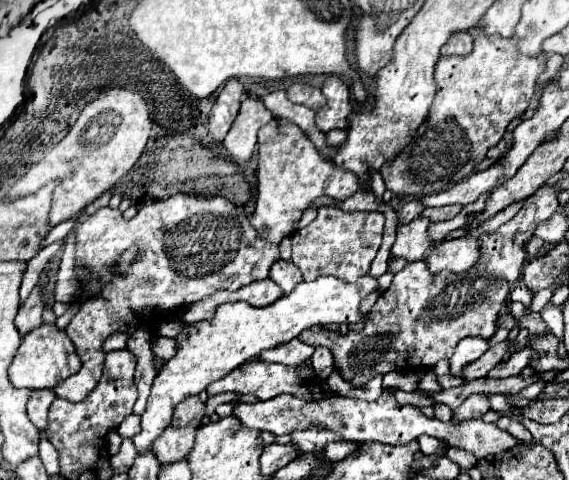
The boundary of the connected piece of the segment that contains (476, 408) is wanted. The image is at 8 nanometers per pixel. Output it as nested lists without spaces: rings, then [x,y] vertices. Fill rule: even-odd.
[[[473,393],[469,395],[463,405],[455,411],[453,419],[455,421],[467,421],[467,419],[479,419],[483,413],[487,413],[491,407],[489,407],[489,399],[491,395],[489,393]]]

